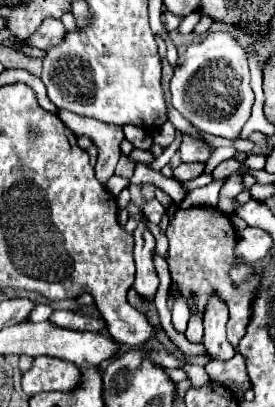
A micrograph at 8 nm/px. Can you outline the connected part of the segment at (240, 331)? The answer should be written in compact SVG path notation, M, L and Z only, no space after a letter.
M204 206L188 208L188 210L180 208L174 216L174 220L170 222L166 236L170 242L168 266L170 266L170 274L172 274L172 290L180 290L184 296L194 292L198 298L200 312L204 312L204 304L206 304L208 296L216 290L230 308L228 340L236 348L240 338L246 332L250 302L252 302L252 280L256 280L256 272L240 288L234 288L228 278L228 268L234 260L234 246L236 246L236 230L234 230L230 218L216 208L204 208Z

